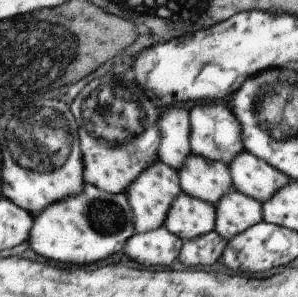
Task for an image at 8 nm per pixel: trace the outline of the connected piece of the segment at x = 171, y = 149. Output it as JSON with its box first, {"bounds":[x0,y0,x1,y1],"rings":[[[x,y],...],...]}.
{"bounds":[159,108,192,171],"rings":[[[170,108],[162,118],[159,118],[159,127],[161,128],[159,160],[178,171],[192,154],[189,110]]]}

